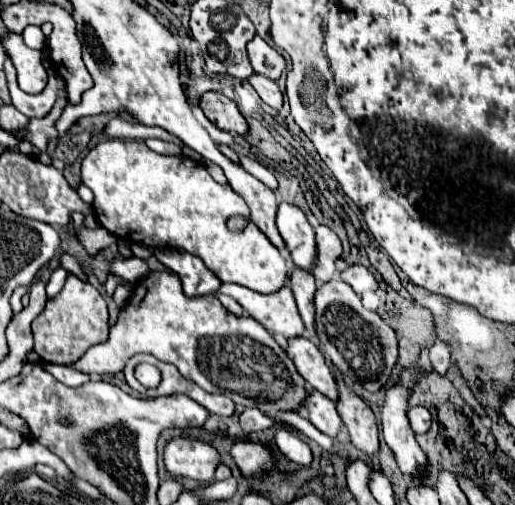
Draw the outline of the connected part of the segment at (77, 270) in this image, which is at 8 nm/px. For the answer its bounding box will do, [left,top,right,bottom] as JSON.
[62,255,88,281]

